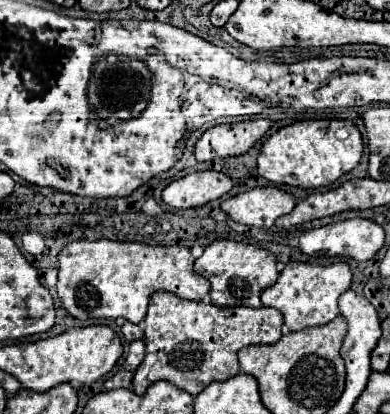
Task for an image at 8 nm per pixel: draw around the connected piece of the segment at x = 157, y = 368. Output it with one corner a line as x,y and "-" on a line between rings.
155,292
145,316
147,354
135,370
133,390
137,396
157,382
167,380
197,396
207,384
239,374
237,352
251,344
275,344
283,332
283,318
273,308
219,308
205,302
181,300
169,292

